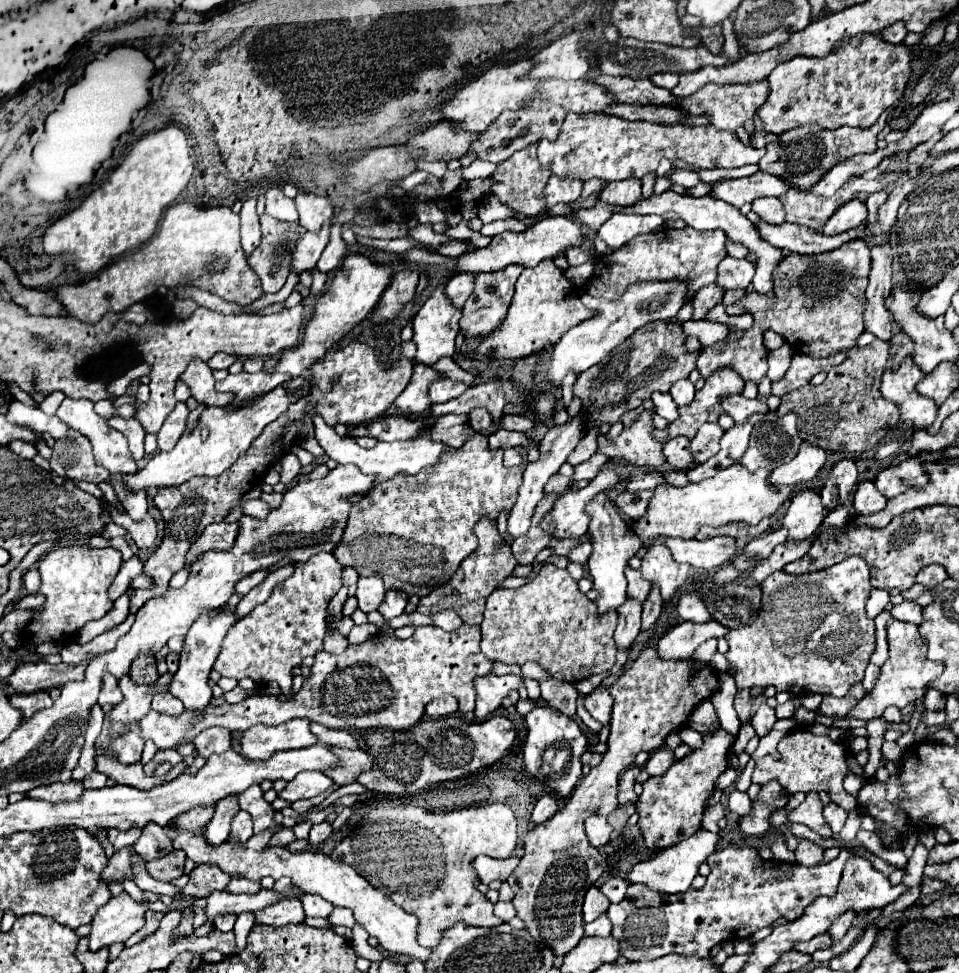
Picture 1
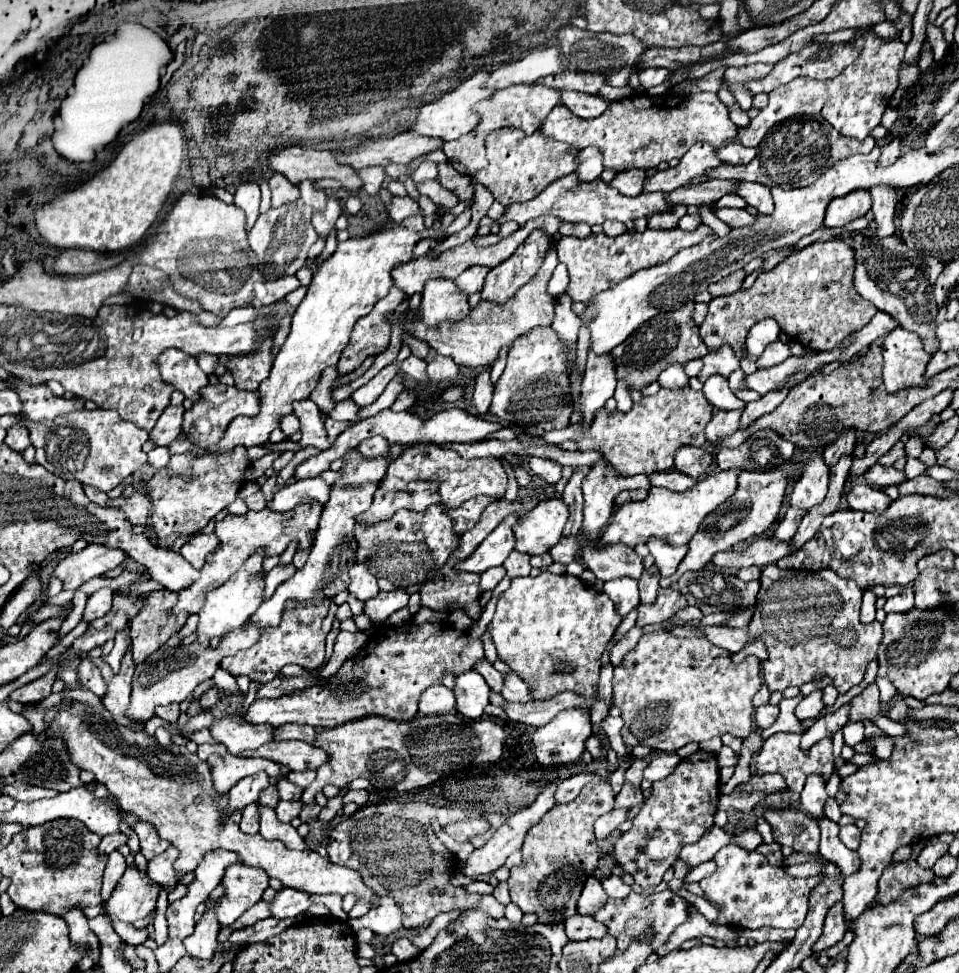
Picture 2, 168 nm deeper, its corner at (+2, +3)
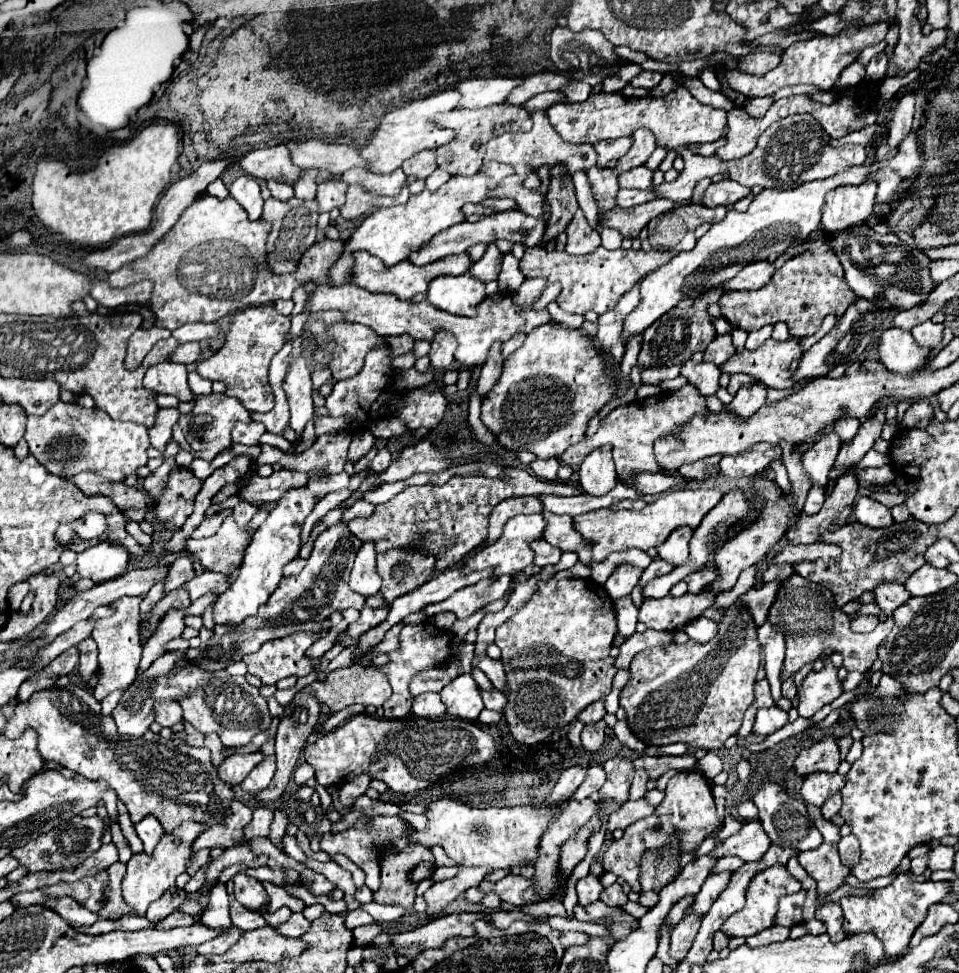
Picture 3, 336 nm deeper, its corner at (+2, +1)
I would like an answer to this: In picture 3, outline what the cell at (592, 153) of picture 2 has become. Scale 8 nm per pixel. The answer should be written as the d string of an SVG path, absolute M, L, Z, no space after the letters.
M620 137L614 141L600 141L594 145L598 155L598 167L608 167L608 161L620 159L632 145L632 137Z

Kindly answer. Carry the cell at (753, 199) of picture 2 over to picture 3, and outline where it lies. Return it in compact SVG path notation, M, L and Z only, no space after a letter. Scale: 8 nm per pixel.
M722 179L718 183L712 183L704 193L704 205L706 207L718 207L718 205L730 205L736 203L752 193L750 187L742 187L740 183L732 179Z

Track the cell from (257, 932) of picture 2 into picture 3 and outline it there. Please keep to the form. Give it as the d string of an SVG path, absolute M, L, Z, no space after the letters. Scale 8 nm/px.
M292 913L288 921L284 921L276 927L278 935L284 935L284 937L300 937L308 929L310 929L310 921L306 921L306 917L302 913Z

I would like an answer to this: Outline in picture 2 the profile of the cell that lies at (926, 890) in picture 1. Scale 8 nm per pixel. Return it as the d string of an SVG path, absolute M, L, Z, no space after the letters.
M908 859L904 863L892 863L880 877L876 903L888 905L892 903L902 891L916 887L923 883L930 883L934 879L932 869L922 869L914 859Z

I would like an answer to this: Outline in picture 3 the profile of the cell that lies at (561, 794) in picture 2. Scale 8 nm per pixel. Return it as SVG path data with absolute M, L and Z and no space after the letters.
M600 765L588 767L582 785L580 785L578 791L574 793L574 799L576 799L576 801L582 801L582 799L590 797L594 791L600 791L600 789L602 789L604 781L606 781L606 775L604 775L604 769L602 769Z

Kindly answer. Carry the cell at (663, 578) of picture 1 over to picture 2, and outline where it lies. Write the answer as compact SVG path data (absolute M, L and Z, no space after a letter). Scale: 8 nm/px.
M652 537L646 545L648 545L650 553L654 555L656 565L660 567L662 577L670 577L678 569L678 565L684 559L684 555L688 553L688 545L674 547L674 545L670 545L670 543L662 541L662 539L656 539L656 537Z

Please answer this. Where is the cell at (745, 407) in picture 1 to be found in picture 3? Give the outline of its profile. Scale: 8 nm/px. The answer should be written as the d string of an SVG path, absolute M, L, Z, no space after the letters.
M686 361L682 365L682 375L688 377L688 383L694 385L700 391L700 395L704 395L704 397L716 395L716 391L720 389L718 381L720 381L722 371L714 363Z

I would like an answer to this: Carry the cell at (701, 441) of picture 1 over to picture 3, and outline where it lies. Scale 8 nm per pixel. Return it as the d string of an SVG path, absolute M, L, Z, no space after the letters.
M756 381L754 385L740 387L740 391L734 395L732 403L726 405L726 409L730 415L738 419L748 419L748 415L754 415L764 405L764 399L766 399L766 387L760 381Z

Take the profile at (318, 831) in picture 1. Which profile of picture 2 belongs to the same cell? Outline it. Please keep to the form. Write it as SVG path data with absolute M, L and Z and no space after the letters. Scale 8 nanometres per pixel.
M344 787L344 789L340 789L340 793L336 795L336 797L332 797L332 799L328 799L328 803L326 803L326 807L322 807L322 811L320 811L320 815L318 815L318 819L320 821L324 821L324 823L328 823L328 821L332 821L336 815L338 815L338 811L344 807L344 803L342 803L342 799L344 799L344 795L346 795L346 791L348 791L348 787Z

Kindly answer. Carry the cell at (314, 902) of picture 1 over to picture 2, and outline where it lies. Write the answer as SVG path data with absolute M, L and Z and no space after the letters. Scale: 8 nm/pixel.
M282 889L276 893L276 897L270 903L270 913L276 919L284 919L284 917L298 917L302 913L306 913L310 909L312 901L308 899L306 893L294 891L294 889Z

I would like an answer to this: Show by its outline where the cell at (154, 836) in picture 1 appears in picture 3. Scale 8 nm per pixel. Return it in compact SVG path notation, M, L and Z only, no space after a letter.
M148 815L148 817L142 819L140 823L136 823L136 833L138 833L138 837L140 837L142 843L144 843L144 853L152 855L154 847L158 845L158 841L160 841L162 835L164 835L164 829L162 829L160 821L158 821L154 815Z

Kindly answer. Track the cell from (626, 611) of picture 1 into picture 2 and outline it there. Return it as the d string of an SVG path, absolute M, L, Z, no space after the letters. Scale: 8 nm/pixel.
M620 577L604 583L604 593L614 601L616 611L626 617L634 607L638 607L640 597L638 597L638 585L630 577Z

